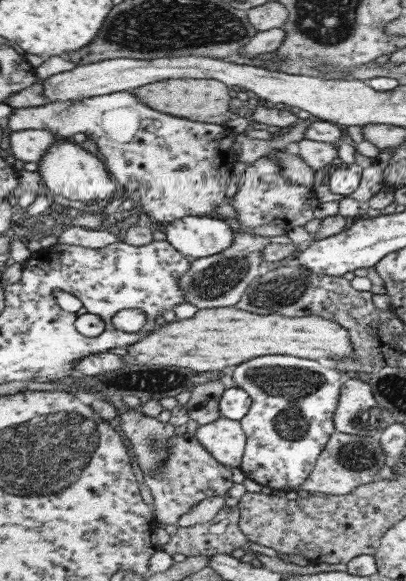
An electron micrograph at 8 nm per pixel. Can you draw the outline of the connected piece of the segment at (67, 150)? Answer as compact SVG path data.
M59 139L37 164L37 172L44 180L46 191L51 192L52 195L62 195L72 201L88 201L88 203L92 201L104 205L112 201L116 193L116 181L111 177L105 163L96 154L82 149L80 139L73 141Z

